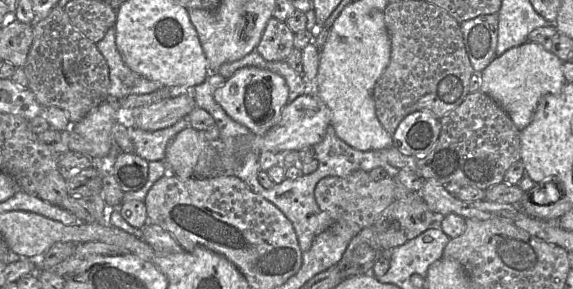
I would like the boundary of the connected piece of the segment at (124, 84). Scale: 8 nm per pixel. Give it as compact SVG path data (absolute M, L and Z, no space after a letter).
M115 26L108 29L96 46L109 67L109 98L121 100L132 94L149 94L161 87L159 83L132 71L124 63L116 46Z

